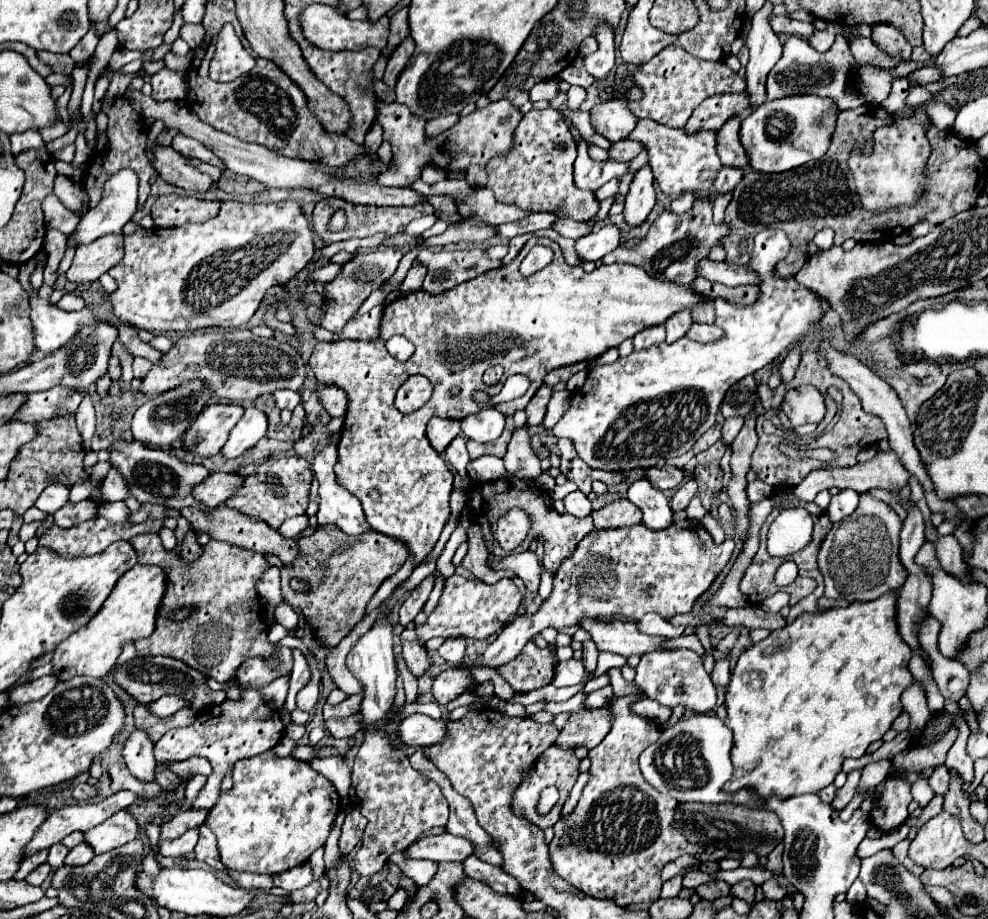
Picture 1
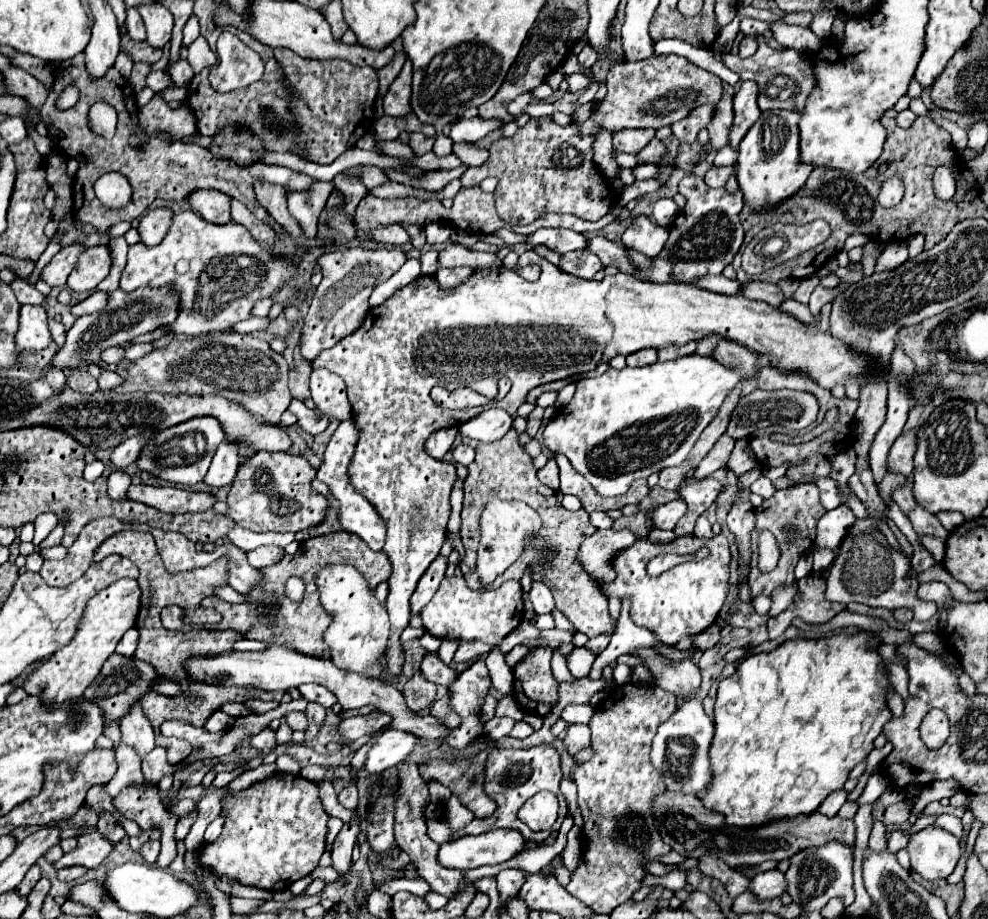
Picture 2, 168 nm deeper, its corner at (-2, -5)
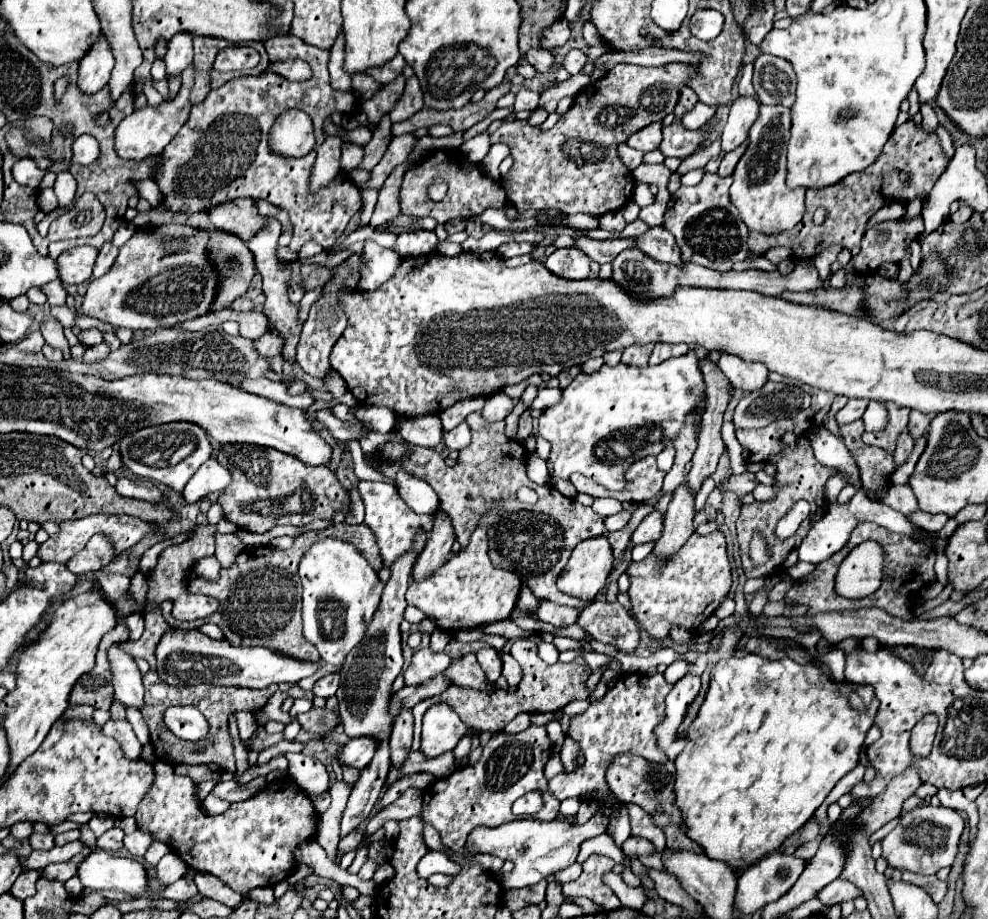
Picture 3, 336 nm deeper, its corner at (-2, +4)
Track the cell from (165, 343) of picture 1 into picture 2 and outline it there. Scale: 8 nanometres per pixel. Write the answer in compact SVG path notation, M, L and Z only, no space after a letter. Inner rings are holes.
M134 344L134 346L126 348L126 358L134 362L134 360L144 358L144 354L150 354L150 350L154 352L154 346L152 344Z

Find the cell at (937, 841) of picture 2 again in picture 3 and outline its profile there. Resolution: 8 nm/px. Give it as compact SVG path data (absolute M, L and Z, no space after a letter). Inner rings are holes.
M930 803L918 805L898 819L898 825L882 839L882 857L888 867L898 871L912 871L920 875L934 875L942 867L950 867L956 851L958 839L964 829L964 819L958 811L948 807L934 807Z

